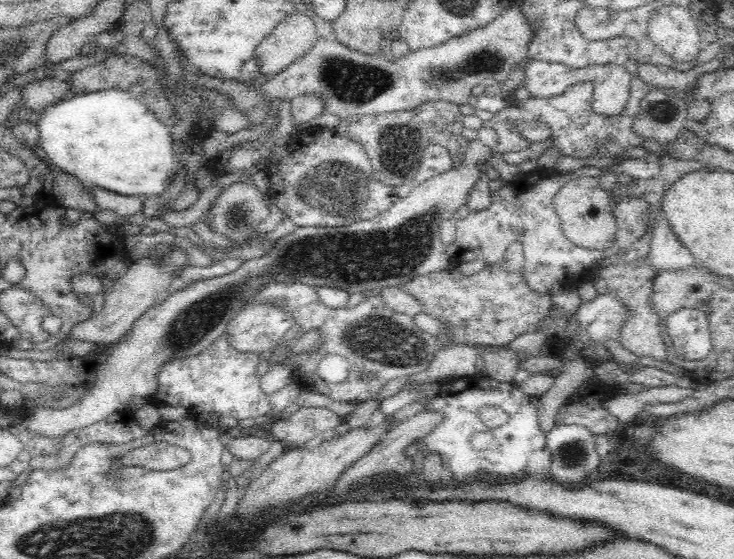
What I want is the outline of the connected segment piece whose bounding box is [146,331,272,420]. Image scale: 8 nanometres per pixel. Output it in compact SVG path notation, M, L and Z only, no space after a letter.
M224 331L197 355L166 361L159 368L158 390L146 404L157 408L163 405L180 406L191 412L213 412L236 420L265 416L272 407L268 396L261 391L256 370L258 362L260 358L257 355L245 355L232 348Z

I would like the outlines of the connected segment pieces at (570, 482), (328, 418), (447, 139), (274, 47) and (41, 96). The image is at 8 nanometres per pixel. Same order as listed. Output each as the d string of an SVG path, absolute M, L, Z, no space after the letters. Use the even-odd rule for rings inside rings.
M555 424L545 436L545 446L550 453L550 478L566 486L584 486L588 474L600 466L600 456L596 452L595 434L578 424Z
M300 406L292 416L274 420L270 426L270 434L285 447L303 447L307 440L312 440L315 435L325 430L334 430L341 420L332 410Z
M443 100L426 101L414 109L385 112L379 115L350 116L350 118L341 119L335 131L340 136L353 138L362 145L371 160L374 179L387 186L403 188L417 181L417 169L423 165L422 162L424 161L424 146L430 144L430 142L443 144L443 147L449 151L451 168L456 168L456 166L462 164L469 145L469 140L462 137L461 132L464 127L462 117L463 114L457 104Z
M294 12L273 28L256 48L259 76L273 77L297 58L307 54L317 42L314 22L310 16Z
M57 75L33 80L22 86L21 104L39 114L49 104L68 96L68 88L70 83L66 81L66 76Z

